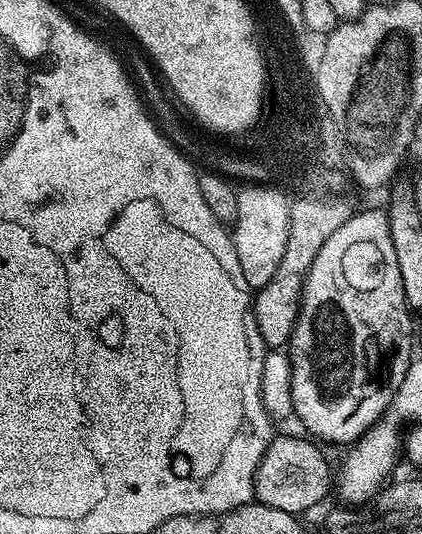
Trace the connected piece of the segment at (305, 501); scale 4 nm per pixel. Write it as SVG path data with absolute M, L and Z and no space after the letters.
M275 436L268 451L260 459L260 467L254 476L254 496L257 504L276 507L276 511L288 511L295 515L303 515L314 509L332 489L332 469L326 457L317 449L309 436L282 437Z

